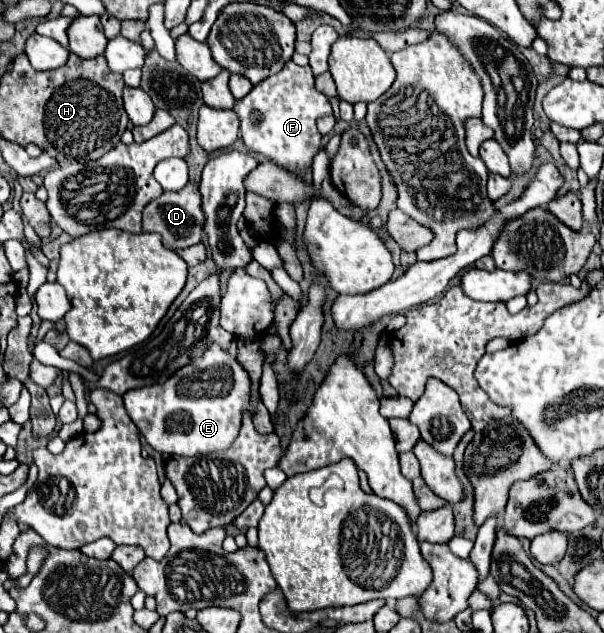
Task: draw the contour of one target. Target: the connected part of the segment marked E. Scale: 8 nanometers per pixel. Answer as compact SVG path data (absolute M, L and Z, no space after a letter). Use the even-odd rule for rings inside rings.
M209 345L201 357L177 369L165 385L127 391L123 401L139 433L155 451L183 457L229 449L239 435L243 413L253 415L249 373L217 345Z

